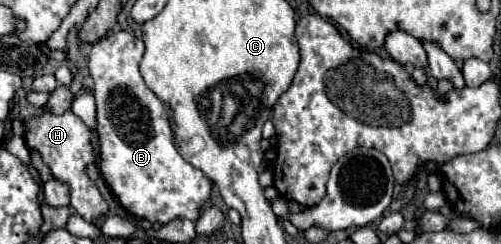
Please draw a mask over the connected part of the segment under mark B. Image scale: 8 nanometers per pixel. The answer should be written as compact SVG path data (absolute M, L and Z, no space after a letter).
M126 31L110 33L92 45L88 67L94 79L94 95L96 95L96 133L100 141L100 173L128 213L148 219L150 223L158 221L162 225L166 225L172 219L196 221L200 217L202 207L210 201L212 181L204 175L204 171L192 167L176 151L174 131L170 125L172 119L170 109L162 99L158 99L146 87L138 71L142 55L144 55L144 43Z

